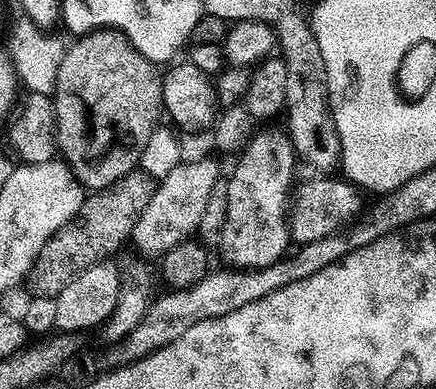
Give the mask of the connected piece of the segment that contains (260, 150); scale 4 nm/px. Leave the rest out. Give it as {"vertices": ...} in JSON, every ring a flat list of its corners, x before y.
{"vertices":[[271,126,268,130,256,129,238,158,239,163,232,168,231,174,229,173,227,178,229,208,221,239,221,250,227,253,227,258,231,261,228,263,232,267,252,270,273,264,278,258,282,258,288,253,287,242,292,241,289,229,289,207,293,202,293,187,297,182,297,177,295,178,297,155,288,131,283,128,278,130,277,127]]}

